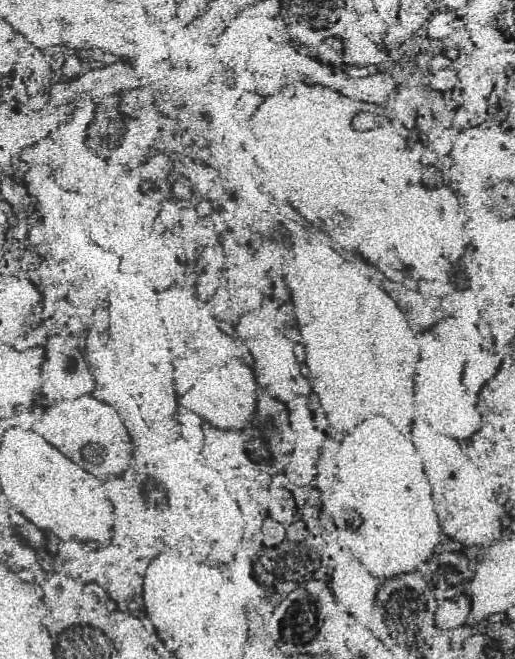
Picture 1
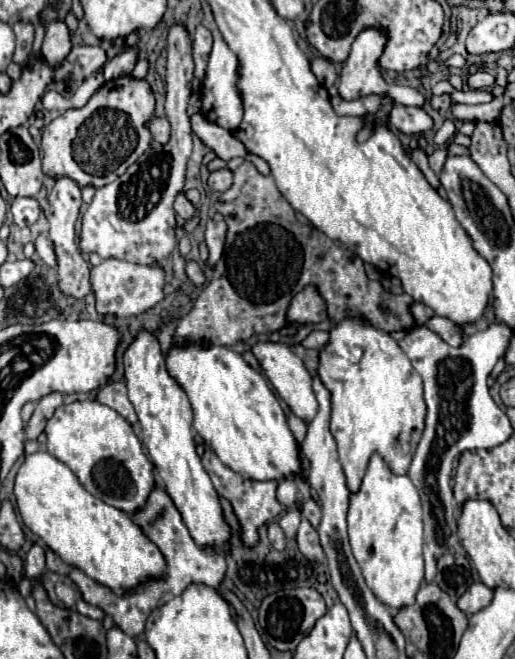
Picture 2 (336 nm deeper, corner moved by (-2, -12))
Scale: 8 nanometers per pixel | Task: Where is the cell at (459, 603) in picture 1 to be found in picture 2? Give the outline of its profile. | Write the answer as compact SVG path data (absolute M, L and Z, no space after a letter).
M477 582L477 584L471 584L471 588L457 600L457 606L461 612L465 612L467 616L479 612L481 608L485 608L493 598L493 590L487 588L485 584Z

